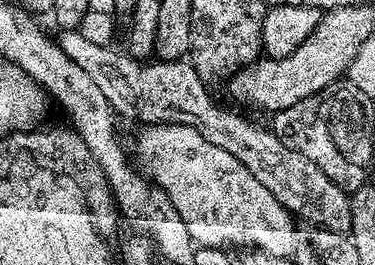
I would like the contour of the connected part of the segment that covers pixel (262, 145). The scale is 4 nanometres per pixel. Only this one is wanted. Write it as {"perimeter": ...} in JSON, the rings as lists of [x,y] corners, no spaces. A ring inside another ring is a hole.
{"perimeter":[[[64,29],[58,35],[60,37],[57,37],[57,43],[61,47],[61,51],[65,51],[65,55],[69,55],[69,59],[73,59],[73,63],[77,63],[77,67],[81,67],[81,71],[86,71],[89,79],[93,79],[93,83],[97,83],[97,87],[101,87],[101,95],[105,95],[105,99],[109,99],[111,108],[116,114],[136,113],[143,123],[166,123],[193,127],[198,133],[205,135],[205,139],[209,139],[209,143],[221,147],[221,151],[229,151],[229,155],[233,155],[233,159],[237,159],[237,163],[249,167],[249,175],[253,175],[253,179],[258,179],[261,187],[269,187],[272,195],[291,212],[292,217],[308,226],[328,229],[334,233],[347,233],[350,230],[351,198],[349,194],[341,187],[337,187],[337,183],[333,183],[333,179],[329,179],[329,175],[325,175],[325,171],[321,171],[321,167],[317,167],[317,163],[305,159],[305,155],[290,149],[270,128],[262,129],[261,126],[254,125],[249,118],[242,117],[241,114],[234,113],[233,110],[226,109],[223,105],[218,105],[211,98],[210,91],[207,90],[210,89],[208,82],[201,80],[195,68],[186,60],[156,60],[155,65],[147,65],[151,63],[140,63],[138,60],[129,59],[126,52],[118,53],[111,45],[98,45],[90,39],[85,39],[85,35],[81,35],[78,29]]]}

